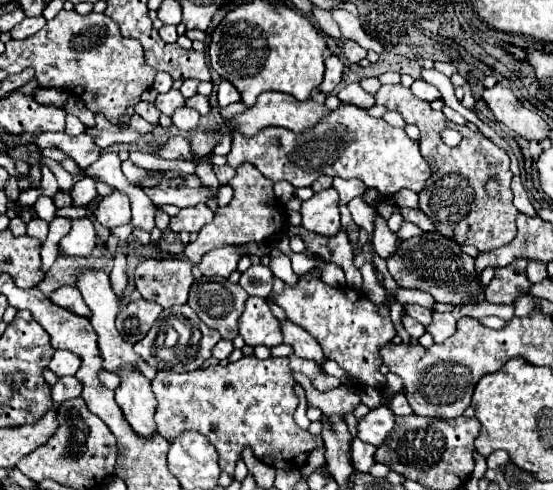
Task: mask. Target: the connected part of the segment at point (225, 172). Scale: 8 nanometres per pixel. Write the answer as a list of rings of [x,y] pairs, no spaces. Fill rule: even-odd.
[[[227,164],[225,166],[213,166],[213,170],[215,170],[215,176],[217,176],[217,180],[219,180],[221,186],[229,184],[229,180],[235,176],[235,170],[229,168]]]

